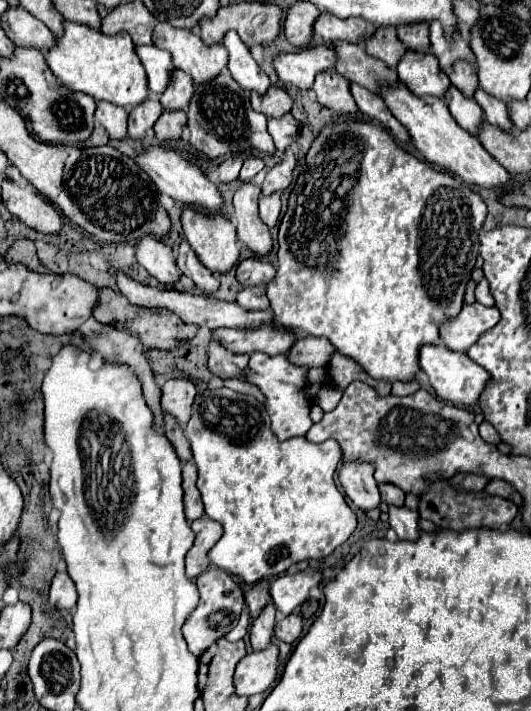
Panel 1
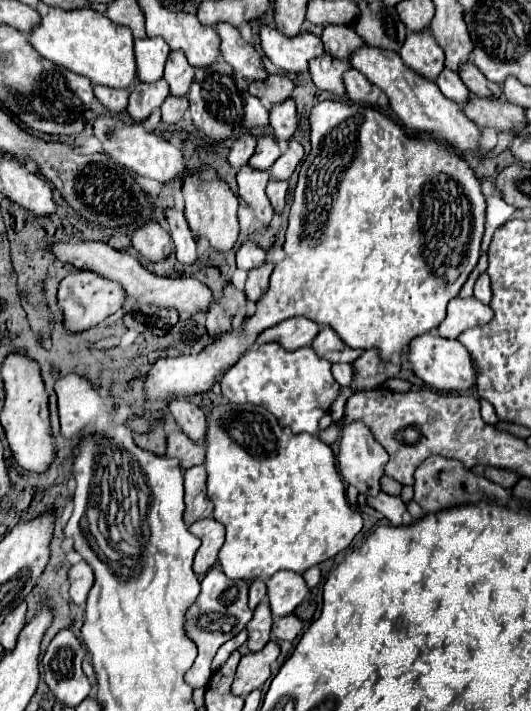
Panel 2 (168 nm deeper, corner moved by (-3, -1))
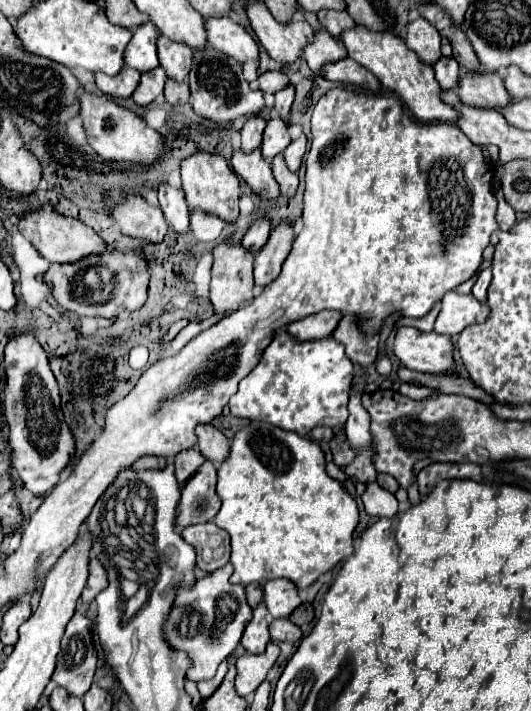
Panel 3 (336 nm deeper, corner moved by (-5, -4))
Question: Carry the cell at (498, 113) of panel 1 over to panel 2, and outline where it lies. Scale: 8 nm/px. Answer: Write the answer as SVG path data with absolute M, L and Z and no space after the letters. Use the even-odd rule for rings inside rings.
M466 62L458 74L470 92L474 92L478 96L490 96L490 98L502 96L502 90L494 82L486 80L486 76L474 66L474 62Z

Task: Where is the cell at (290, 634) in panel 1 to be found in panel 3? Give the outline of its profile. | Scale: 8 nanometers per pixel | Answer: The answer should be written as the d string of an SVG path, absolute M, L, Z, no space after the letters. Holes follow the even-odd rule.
M274 619L270 623L270 637L274 641L296 643L302 639L302 629L298 625L294 625L290 619Z

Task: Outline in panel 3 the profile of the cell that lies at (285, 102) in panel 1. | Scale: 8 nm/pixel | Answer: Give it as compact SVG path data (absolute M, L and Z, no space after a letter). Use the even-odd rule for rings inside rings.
M270 71L270 73L262 73L256 81L250 83L252 89L260 89L264 93L278 93L280 89L288 87L290 85L290 79L286 73L282 71Z

